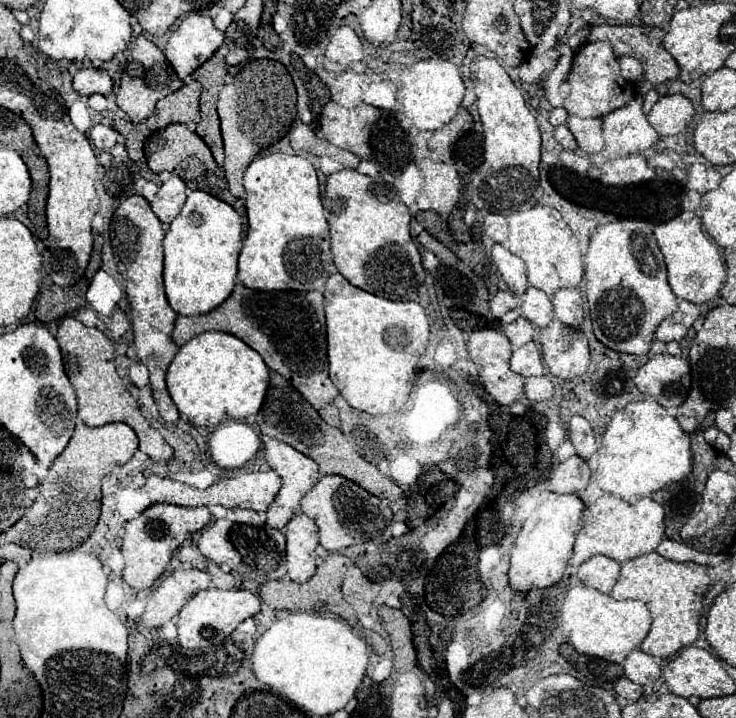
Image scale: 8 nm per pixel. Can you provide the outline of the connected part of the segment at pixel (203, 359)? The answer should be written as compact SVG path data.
M203 332L193 336L179 348L167 368L167 392L173 398L179 414L187 416L195 426L217 426L225 418L249 420L257 414L263 396L269 386L269 368L265 368L261 356L243 344L239 338L225 332Z

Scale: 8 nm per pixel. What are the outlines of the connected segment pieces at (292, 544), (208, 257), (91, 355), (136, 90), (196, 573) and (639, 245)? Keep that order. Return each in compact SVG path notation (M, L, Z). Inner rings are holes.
M297 514L287 524L287 576L293 582L307 582L315 574L317 526L303 514Z
M193 190L181 214L171 222L165 240L163 284L169 306L177 314L203 314L219 306L235 286L237 256L241 250L241 224L237 212L219 198Z
M65 316L61 320L55 338L57 338L61 354L63 354L65 372L69 376L69 380L75 388L77 400L79 400L77 418L81 422L85 422L87 426L103 426L103 424L109 424L109 422L123 422L129 428L133 428L133 432L137 434L141 452L145 452L153 460L171 458L171 454L173 454L171 448L165 444L161 434L145 422L145 418L139 412L133 396L123 388L121 378L117 376L115 364L113 364L113 344L111 344L111 340L101 330L83 326L73 316Z
M139 36L135 40L135 48L133 48L131 58L127 62L125 74L121 78L121 86L119 86L117 94L115 94L115 102L117 102L117 108L125 114L127 120L141 122L153 112L159 98L175 92L179 86L181 86L181 80L173 72L173 68L167 64L163 52L151 40Z
M183 568L169 574L159 584L159 588L149 596L147 610L141 618L143 626L157 628L163 622L171 620L191 596L209 586L211 586L209 576L197 568Z
M633 218L599 224L585 252L585 288L587 288L587 302L589 302L589 316L591 316L593 332L595 332L595 338L603 346L615 352L647 354L653 344L653 334L657 326L667 316L671 316L679 306L679 298L673 294L667 282L667 270L663 264L663 256L661 256L661 250L651 230L653 230L651 222L633 220Z

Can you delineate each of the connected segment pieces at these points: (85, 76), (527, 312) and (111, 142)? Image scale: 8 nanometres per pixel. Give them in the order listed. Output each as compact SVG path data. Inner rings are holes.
M83 68L73 78L73 90L79 94L107 94L111 90L111 80L105 70L95 68Z
M529 288L525 292L525 300L523 300L523 306L521 306L521 316L543 330L553 320L551 300L547 298L547 294L541 292L541 290Z
M95 124L95 126L91 128L89 138L91 138L91 142L93 142L93 146L95 146L97 150L107 152L107 150L111 150L111 148L117 144L119 134L117 134L111 126L105 126L105 124Z

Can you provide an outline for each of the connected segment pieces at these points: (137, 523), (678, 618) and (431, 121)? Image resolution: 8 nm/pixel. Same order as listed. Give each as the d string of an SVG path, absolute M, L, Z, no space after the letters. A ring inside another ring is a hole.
M151 504L137 518L125 524L121 546L121 552L125 556L123 580L135 590L145 590L153 586L153 582L163 574L165 566L173 558L173 552L183 544L187 534L193 534L199 528L203 528L209 522L209 518L211 514L205 506L191 508L177 504Z
M649 552L619 564L619 582L615 584L611 596L615 600L643 602L653 616L653 628L651 628L651 634L643 640L641 650L651 656L673 658L685 646L695 642L699 634L697 620L703 608L701 598L713 582L715 582L715 574L711 566L677 564L677 562L661 558L655 552Z
M429 60L417 62L405 70L405 78L399 90L403 102L403 114L419 128L427 132L435 132L455 116L461 100L463 100L463 80L459 76L459 68L449 60Z

